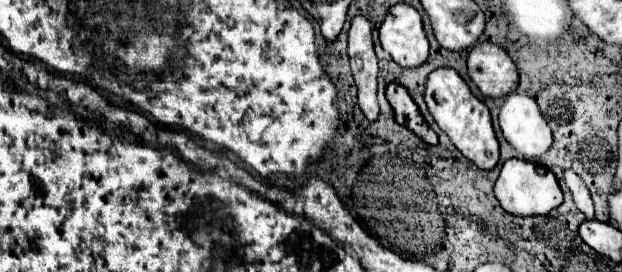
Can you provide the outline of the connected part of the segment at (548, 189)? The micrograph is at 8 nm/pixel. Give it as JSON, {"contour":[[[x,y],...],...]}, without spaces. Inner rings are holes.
{"contour":[[[509,159],[503,163],[501,175],[495,183],[495,195],[501,207],[511,215],[547,215],[563,203],[563,191],[555,175],[535,161],[523,159]]]}

